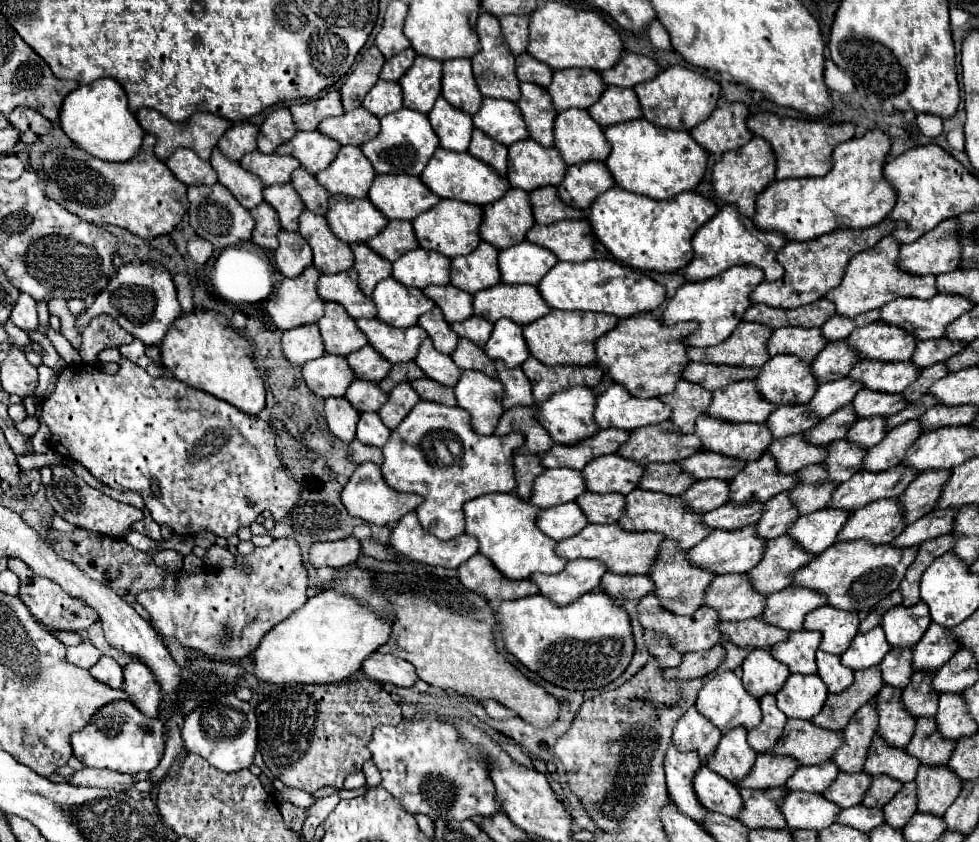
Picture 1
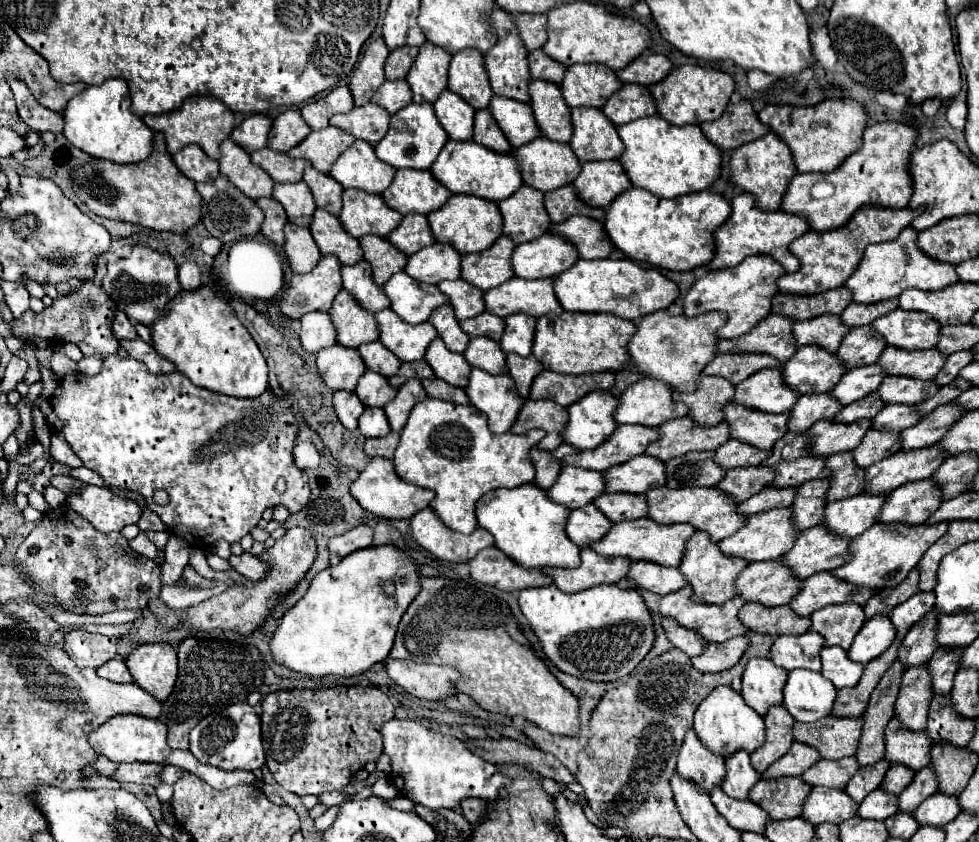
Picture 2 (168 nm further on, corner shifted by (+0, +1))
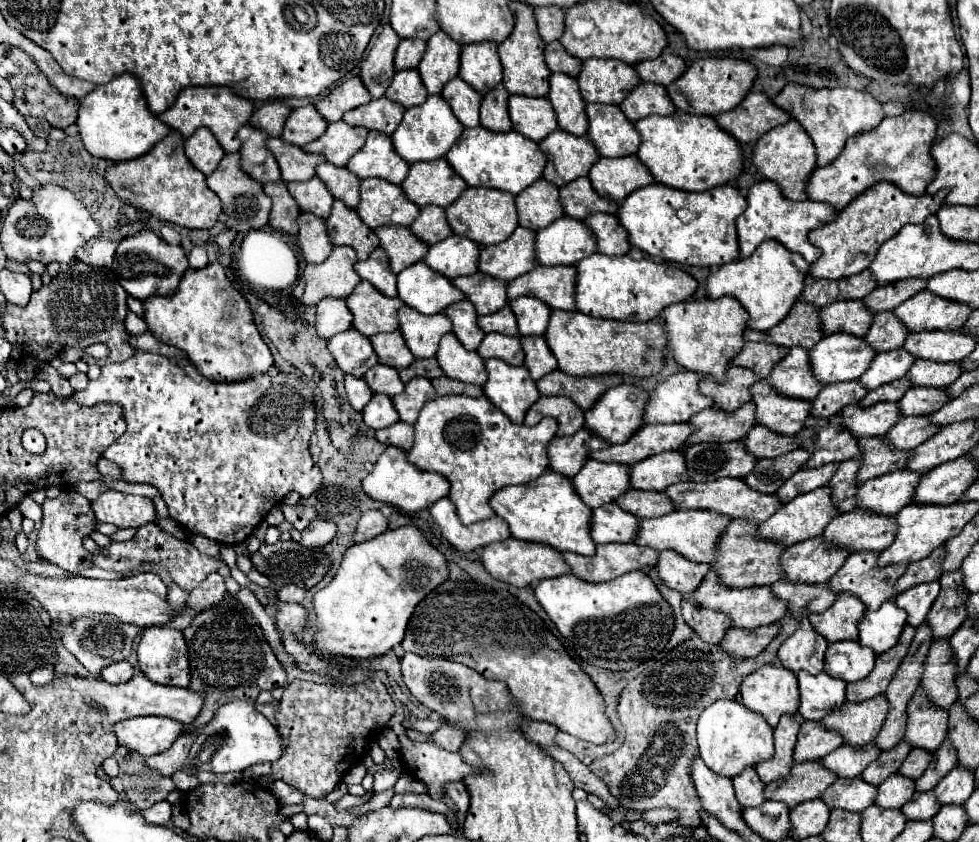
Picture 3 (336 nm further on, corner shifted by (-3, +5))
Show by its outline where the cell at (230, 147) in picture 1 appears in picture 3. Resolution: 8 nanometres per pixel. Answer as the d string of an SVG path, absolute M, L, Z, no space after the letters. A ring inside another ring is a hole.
M270 101L270 103L266 103L266 105L262 105L260 109L254 111L254 115L250 119L250 125L268 131L272 137L280 137L290 111L292 109L286 103Z

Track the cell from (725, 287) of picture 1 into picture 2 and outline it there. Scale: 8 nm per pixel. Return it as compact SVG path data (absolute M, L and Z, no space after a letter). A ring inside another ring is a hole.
M757 255L757 257L747 257L739 265L731 269L719 269L719 271L709 271L701 279L693 283L689 293L683 299L683 315L685 317L697 317L707 311L719 311L727 317L727 323L717 331L717 339L733 339L749 333L763 317L769 315L769 305L771 297L777 293L775 281L783 275L785 271L781 265L777 265L771 257Z

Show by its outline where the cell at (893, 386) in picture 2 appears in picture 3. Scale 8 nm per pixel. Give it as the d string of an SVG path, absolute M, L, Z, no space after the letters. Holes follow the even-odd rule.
M918 359L910 371L908 377L912 385L922 387L948 387L960 377L960 363L932 363L928 359Z

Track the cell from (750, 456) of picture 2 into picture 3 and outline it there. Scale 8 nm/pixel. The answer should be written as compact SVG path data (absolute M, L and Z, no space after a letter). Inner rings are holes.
M754 427L746 439L746 449L756 455L758 459L774 459L778 455L790 453L792 449L800 447L800 439L796 439L796 435L772 435L772 431L768 431L768 427Z

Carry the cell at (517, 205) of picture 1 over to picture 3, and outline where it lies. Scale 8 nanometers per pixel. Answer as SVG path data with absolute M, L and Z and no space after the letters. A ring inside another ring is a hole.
M538 179L532 187L518 193L516 207L520 225L538 231L560 219L564 215L564 209L558 197L558 187L550 185L546 179Z

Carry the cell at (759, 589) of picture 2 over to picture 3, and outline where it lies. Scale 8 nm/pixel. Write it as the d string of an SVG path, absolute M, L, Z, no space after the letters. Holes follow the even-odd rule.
M812 537L788 547L780 559L786 579L798 583L824 583L828 581L844 563L848 555L844 551L824 551L820 537Z

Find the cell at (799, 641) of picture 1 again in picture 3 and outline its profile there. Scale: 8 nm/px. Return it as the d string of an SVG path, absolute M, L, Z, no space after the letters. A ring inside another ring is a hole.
M802 619L800 629L786 639L786 643L778 651L778 659L786 669L808 671L812 675L824 669L824 651L828 641L814 631L808 619Z

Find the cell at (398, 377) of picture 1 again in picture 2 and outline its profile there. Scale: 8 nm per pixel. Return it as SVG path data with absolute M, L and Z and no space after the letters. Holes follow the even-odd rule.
M421 359L421 361L413 361L413 363L403 363L399 367L399 371L393 377L389 377L389 385L393 389L399 389L407 379L429 379L429 377L435 377L433 369Z

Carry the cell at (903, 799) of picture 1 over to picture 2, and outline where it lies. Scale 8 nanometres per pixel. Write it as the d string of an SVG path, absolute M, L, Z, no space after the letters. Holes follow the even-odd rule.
M925 767L915 773L915 779L909 787L899 795L899 811L901 813L913 813L915 807L929 795L937 793L937 779L933 775L931 767Z

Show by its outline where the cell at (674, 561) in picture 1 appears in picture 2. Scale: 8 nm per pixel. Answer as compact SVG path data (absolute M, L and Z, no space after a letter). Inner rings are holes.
M695 531L695 535L691 535L691 539L685 543L685 551L683 551L683 559L679 565L679 571L683 573L687 585L693 589L691 597L697 603L715 603L721 605L727 599L733 599L735 595L735 577L741 573L741 569L747 565L747 561L741 559L729 559L725 557L717 543L713 543L709 539L709 535L703 535L701 531Z

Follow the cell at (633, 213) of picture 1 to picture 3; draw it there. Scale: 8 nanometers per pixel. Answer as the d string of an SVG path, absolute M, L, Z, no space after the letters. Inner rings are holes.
M652 183L636 189L620 205L618 219L630 233L630 243L650 257L696 267L720 267L738 259L736 217L746 209L746 199L732 185L720 185L702 193L688 193Z

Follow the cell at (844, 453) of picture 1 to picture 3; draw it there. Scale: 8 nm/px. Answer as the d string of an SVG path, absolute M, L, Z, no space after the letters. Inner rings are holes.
M930 415L902 417L900 423L896 423L896 427L892 427L886 433L886 439L892 443L894 449L918 447L920 443L924 443L926 439L936 435L936 431L940 431L940 427L932 427L932 423L928 423L928 419L930 419Z

